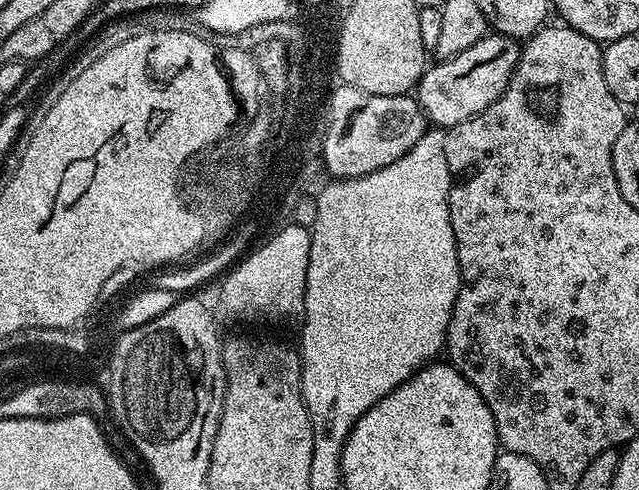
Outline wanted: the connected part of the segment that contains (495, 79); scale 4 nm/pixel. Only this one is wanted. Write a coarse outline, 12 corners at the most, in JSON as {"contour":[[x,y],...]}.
{"contour":[[492,32],[429,65],[414,91],[436,128],[502,96],[517,39]]}

